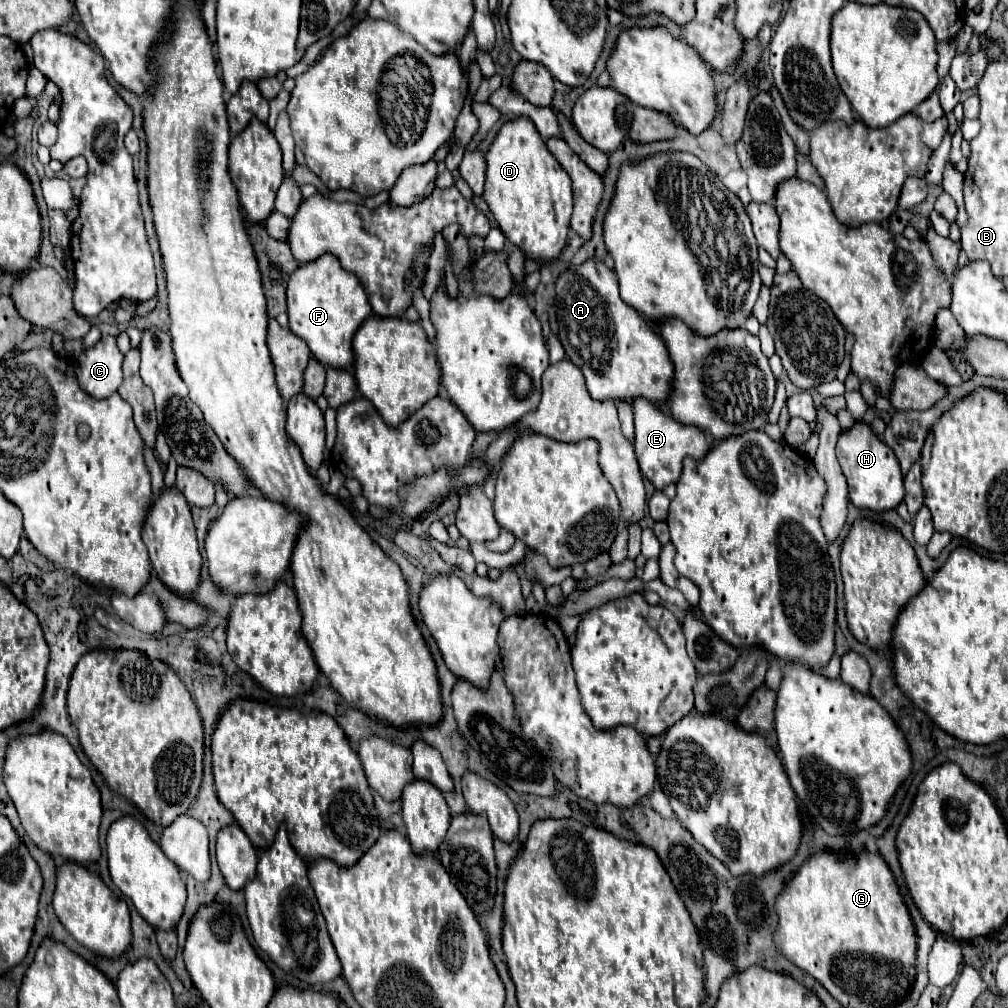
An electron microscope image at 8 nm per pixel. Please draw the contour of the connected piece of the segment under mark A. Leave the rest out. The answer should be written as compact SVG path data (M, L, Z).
M587 258L577 270L569 268L557 278L555 294L559 340L567 358L581 368L595 400L633 400L637 396L655 404L665 400L673 378L669 352L653 326L621 300L619 282L611 268L597 258Z

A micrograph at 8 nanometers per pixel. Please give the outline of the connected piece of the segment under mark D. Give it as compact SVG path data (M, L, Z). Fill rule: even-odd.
M527 116L507 120L497 132L487 152L485 194L491 214L503 234L523 246L525 256L535 260L557 258L567 242L569 218L573 210L573 184L557 158L545 150L545 140Z

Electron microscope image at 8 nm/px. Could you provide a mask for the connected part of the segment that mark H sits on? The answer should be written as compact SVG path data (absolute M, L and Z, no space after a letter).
M855 422L853 428L841 432L841 438L837 442L837 460L847 478L849 498L857 508L883 512L895 508L903 500L905 490L899 462L893 450L889 450L889 446L877 438L867 422Z

